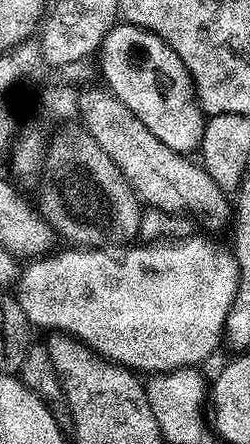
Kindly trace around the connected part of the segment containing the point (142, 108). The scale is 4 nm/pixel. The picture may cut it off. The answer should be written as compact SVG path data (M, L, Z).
M116 24L108 32L101 47L102 54L101 74L103 70L106 89L115 94L161 144L169 144L178 154L198 151L205 115L189 72L185 64L181 64L181 56L153 32L126 24Z

